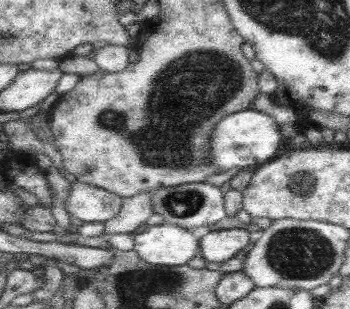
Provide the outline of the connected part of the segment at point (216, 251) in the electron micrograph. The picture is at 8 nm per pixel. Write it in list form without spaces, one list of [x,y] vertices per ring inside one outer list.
[[[242,228],[214,230],[199,239],[199,255],[206,262],[223,263],[242,250],[253,237]]]

